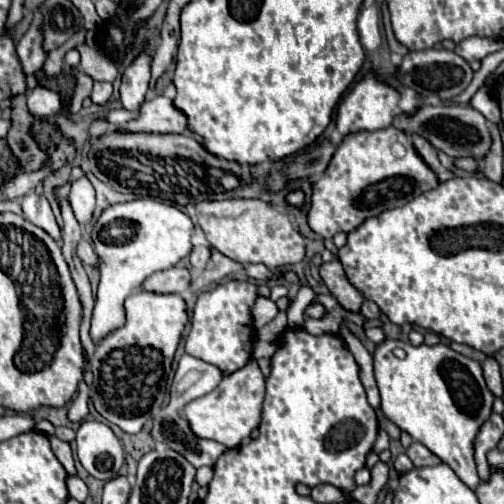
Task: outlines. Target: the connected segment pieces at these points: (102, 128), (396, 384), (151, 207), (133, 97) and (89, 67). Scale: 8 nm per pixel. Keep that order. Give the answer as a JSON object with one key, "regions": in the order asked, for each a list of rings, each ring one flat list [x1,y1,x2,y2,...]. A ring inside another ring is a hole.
{"regions":[[[98,120,91,124,89,132,91,139,95,140,102,135,109,133,113,128,109,127,109,123,104,120]],[[386,339,374,353,374,373,384,415,448,463,468,487,476,489,480,477,474,461,474,439,490,419,494,403,494,395,482,375,482,365,452,351,444,343,414,347,412,343],[394,347,402,347,406,359,398,359,392,353]],[[154,199,116,203,102,211,90,233,100,257,100,285,90,331,94,343,124,323,124,299,138,289,146,277,170,267,190,267,192,233,194,223,186,213]],[[142,53,124,71,122,85,120,85,120,97,122,97,122,105,126,111,140,111,142,103,146,101,148,85,150,85,150,63,152,59]],[[78,45,78,51,82,55,80,61,80,69,90,75,94,81,114,81,118,77,118,67,104,57,98,49,90,47,90,45]]]}

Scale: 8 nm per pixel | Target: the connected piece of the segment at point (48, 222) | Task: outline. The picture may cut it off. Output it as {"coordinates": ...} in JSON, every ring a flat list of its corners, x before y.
{"coordinates":[[30,191,28,195,24,195,22,197,22,211,24,211,24,217,28,221,42,227,54,239,60,239,60,229,58,229,58,225,54,221,50,203,48,203,48,199,44,195,38,195,36,191]]}

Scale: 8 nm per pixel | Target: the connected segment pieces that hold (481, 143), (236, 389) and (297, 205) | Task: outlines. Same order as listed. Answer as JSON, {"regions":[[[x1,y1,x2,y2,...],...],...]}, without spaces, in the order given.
{"regions":[[[424,105,412,117,404,113,398,115,394,127,406,133,424,133,424,137,428,137,428,141,432,141,438,151,444,151,450,157,472,157,480,161,488,157,492,147,492,135,488,131,486,117,470,105]],[[252,359,244,369,232,373,232,377,224,377,212,393,186,403,182,415,196,437,212,439,232,449,244,437,248,437,254,427,260,425,262,399,264,399,264,377]],[[296,189,296,191,290,191,288,195,286,195,286,203,290,205,290,207,294,207,294,209,298,209,298,211,302,211,304,209,304,191,302,189]]]}

